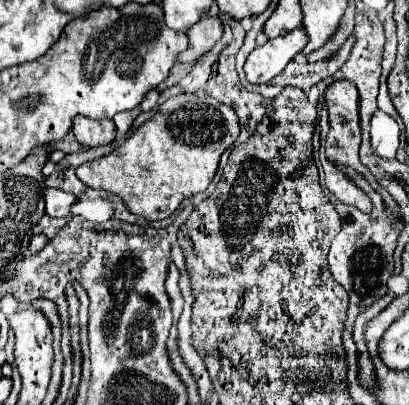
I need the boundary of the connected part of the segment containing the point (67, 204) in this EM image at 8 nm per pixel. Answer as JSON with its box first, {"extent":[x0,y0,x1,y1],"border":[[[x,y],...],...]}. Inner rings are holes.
{"extent":[45,187,75,217],"border":[[[49,187],[45,191],[45,213],[49,217],[69,217],[69,209],[75,201],[75,195]]]}

